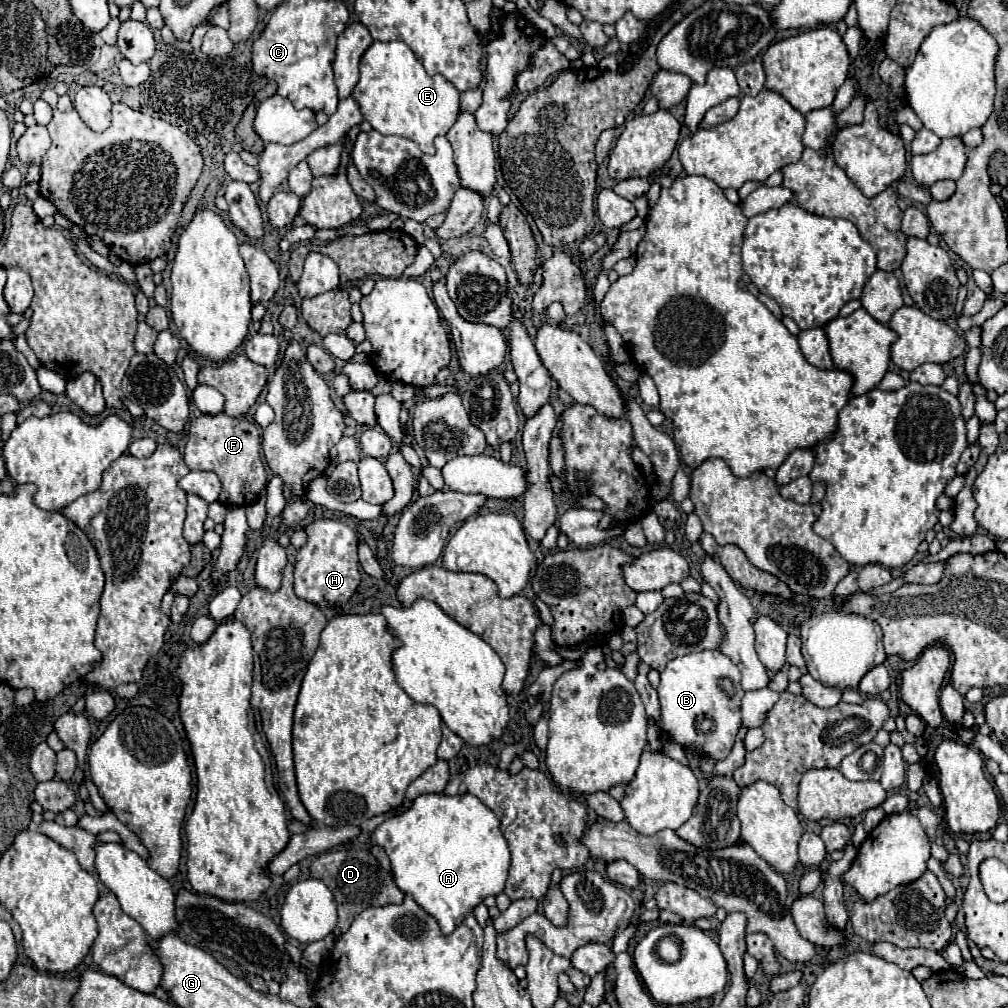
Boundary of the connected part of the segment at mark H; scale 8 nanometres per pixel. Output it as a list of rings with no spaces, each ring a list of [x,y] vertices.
[[[313,520],[305,528],[307,542],[295,556],[295,594],[317,606],[335,606],[349,600],[361,582],[357,562],[357,534],[339,520]]]

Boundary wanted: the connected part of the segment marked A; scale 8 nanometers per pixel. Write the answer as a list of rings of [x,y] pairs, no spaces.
[[[471,794],[417,796],[411,810],[379,824],[371,842],[385,848],[399,890],[431,914],[443,934],[451,934],[477,904],[503,890],[511,862],[497,816]]]

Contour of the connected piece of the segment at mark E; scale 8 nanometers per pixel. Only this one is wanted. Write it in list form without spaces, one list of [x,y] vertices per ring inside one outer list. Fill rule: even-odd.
[[[401,40],[373,42],[363,54],[359,68],[361,78],[353,88],[353,98],[359,102],[365,120],[381,134],[409,138],[425,154],[435,154],[435,136],[447,134],[459,116],[461,92],[441,74],[429,76],[411,48]]]

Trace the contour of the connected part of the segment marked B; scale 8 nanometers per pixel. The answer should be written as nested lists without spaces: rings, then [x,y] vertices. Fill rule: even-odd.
[[[703,650],[671,660],[661,672],[661,684],[657,688],[661,718],[659,728],[663,734],[681,746],[691,746],[699,754],[724,760],[735,744],[735,736],[741,726],[741,672],[719,650]]]

